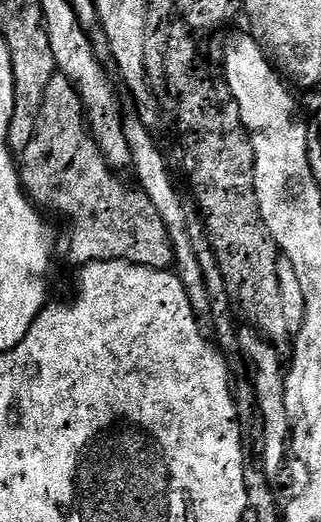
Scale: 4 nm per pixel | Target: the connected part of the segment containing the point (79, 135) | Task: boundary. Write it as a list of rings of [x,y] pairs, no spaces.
[[[55,74],[45,88],[45,99],[41,101],[41,113],[37,117],[37,129],[33,129],[33,141],[29,141],[29,145],[25,145],[18,156],[17,170],[27,198],[44,212],[52,211],[67,222],[67,255],[78,265],[121,261],[166,271],[174,264],[175,247],[171,244],[165,221],[146,193],[134,186],[126,187],[115,176],[118,174],[107,164],[99,152],[99,146],[91,138],[81,97],[73,84],[61,74]]]

